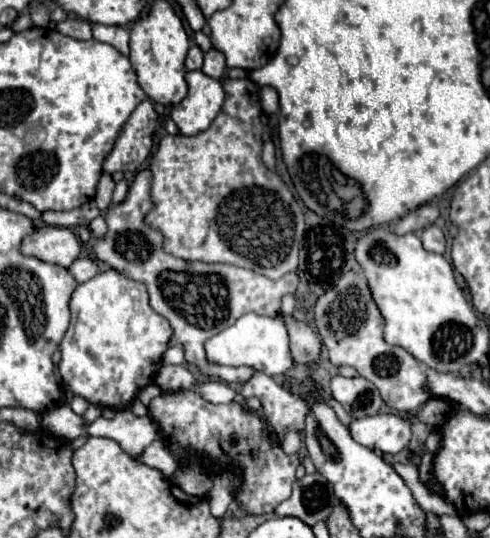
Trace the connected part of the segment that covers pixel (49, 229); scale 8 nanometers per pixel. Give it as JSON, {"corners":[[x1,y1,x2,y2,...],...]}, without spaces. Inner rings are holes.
{"corners":[[39,226,21,242,23,256,35,256,43,262,51,262,63,268,69,268,71,262,79,256,81,244,69,228,57,226]]}

